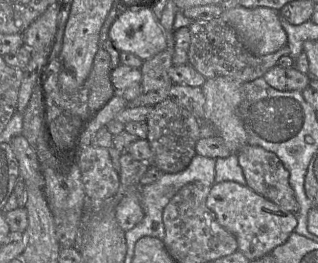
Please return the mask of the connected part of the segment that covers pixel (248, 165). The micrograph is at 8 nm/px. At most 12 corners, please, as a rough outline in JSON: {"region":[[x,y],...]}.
{"region":[[275,153],[237,154],[250,189],[291,213],[299,204]]}

